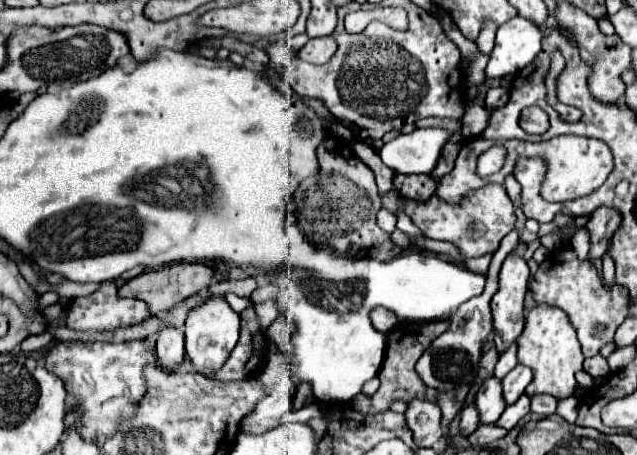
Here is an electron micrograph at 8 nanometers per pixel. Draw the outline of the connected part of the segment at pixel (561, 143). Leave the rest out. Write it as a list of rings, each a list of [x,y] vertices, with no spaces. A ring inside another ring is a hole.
[[[557,136],[545,142],[521,142],[513,140],[513,146],[505,146],[511,156],[511,162],[515,164],[517,158],[527,156],[541,156],[547,162],[547,173],[541,186],[541,196],[551,202],[563,202],[573,200],[585,194],[591,194],[597,190],[613,170],[613,156],[605,142],[593,140],[593,138],[581,138],[581,136]]]

